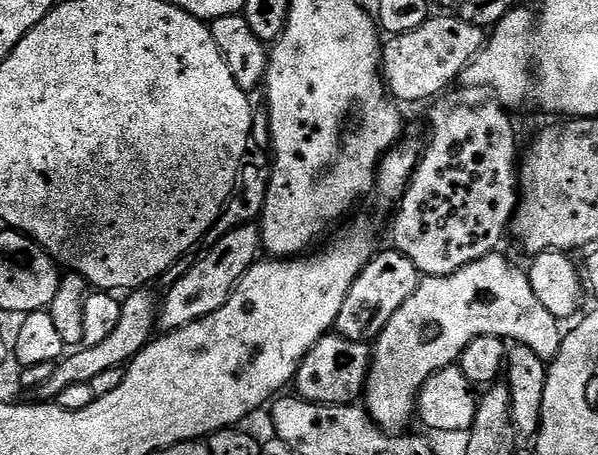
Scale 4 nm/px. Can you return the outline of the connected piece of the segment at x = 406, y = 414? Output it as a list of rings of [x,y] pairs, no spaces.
[[[503,253],[487,254],[482,260],[464,265],[446,277],[423,277],[414,294],[406,300],[372,346],[372,362],[368,369],[364,406],[379,428],[388,433],[401,433],[408,428],[418,408],[419,392],[436,371],[457,363],[462,352],[476,338],[494,336],[529,347],[545,362],[552,361],[560,347],[561,323],[543,307],[534,295],[527,273],[512,266]]]

